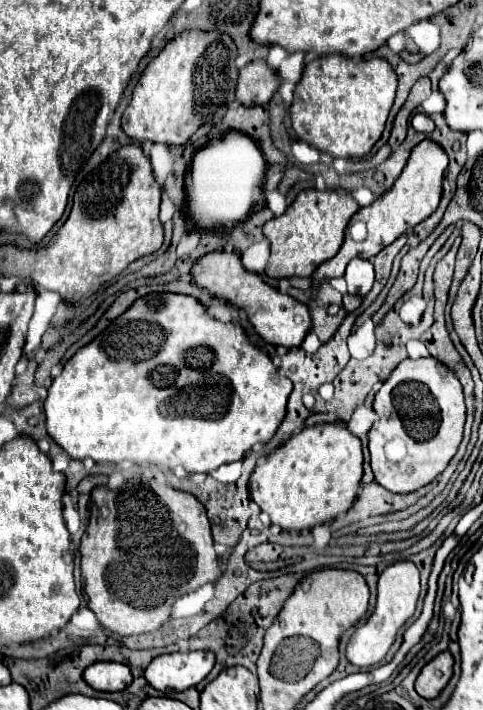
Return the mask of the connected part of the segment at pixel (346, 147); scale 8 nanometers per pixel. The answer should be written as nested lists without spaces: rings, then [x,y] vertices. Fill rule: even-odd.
[[[324,55],[306,65],[302,79],[294,89],[294,101],[290,105],[290,127],[296,139],[312,145],[318,151],[324,151],[332,157],[358,159],[370,153],[374,143],[380,139],[386,117],[394,103],[394,95],[396,95],[396,73],[392,71],[388,61],[374,57],[368,61],[354,63],[354,59],[348,57],[344,59],[344,55]]]

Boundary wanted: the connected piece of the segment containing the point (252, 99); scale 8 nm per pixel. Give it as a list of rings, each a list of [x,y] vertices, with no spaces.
[[[258,59],[248,63],[238,77],[236,85],[236,99],[244,107],[266,105],[270,97],[278,89],[278,75],[266,65],[266,61]]]

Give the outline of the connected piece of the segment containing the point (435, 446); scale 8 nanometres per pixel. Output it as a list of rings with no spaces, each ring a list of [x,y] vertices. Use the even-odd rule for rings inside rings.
[[[434,357],[404,359],[374,399],[376,421],[368,433],[370,465],[376,481],[394,493],[412,493],[434,481],[456,455],[466,407],[458,377]]]

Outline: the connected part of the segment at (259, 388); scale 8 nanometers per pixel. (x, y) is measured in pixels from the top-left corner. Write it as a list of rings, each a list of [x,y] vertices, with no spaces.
[[[150,293],[140,297],[126,313],[122,313],[114,323],[110,323],[92,343],[76,351],[76,355],[64,365],[62,373],[52,381],[48,389],[48,397],[44,401],[46,413],[46,431],[48,435],[72,457],[72,459],[86,459],[90,457],[96,463],[152,463],[164,465],[168,469],[184,467],[186,473],[212,473],[224,463],[240,461],[246,451],[250,451],[256,443],[268,443],[278,425],[286,415],[286,401],[293,389],[290,379],[279,375],[278,369],[272,365],[270,357],[254,347],[248,337],[244,335],[242,327],[232,323],[220,323],[206,313],[198,299],[190,295],[176,295],[176,293]]]

